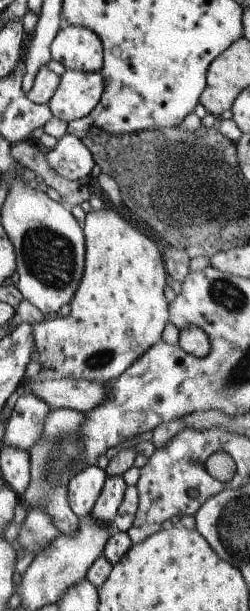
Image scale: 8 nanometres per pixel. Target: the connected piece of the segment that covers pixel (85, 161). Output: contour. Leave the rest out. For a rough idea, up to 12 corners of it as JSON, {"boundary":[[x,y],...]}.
{"boundary":[[63,134],[44,153],[66,180],[86,181],[94,161],[83,142]]}

